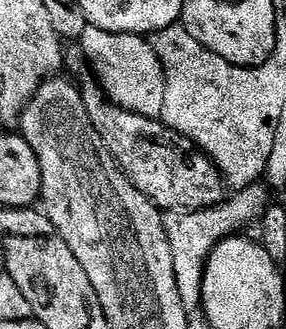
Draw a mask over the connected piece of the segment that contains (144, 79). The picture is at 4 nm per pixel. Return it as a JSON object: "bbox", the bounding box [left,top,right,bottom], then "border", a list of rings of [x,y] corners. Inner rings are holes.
{"bbox":[80,27,166,118],"border":[[[88,27],[82,32],[80,44],[83,53],[81,56],[88,65],[90,60],[89,68],[114,104],[136,115],[161,118],[166,98],[166,76],[153,44],[145,36],[136,33],[109,33]]]}

